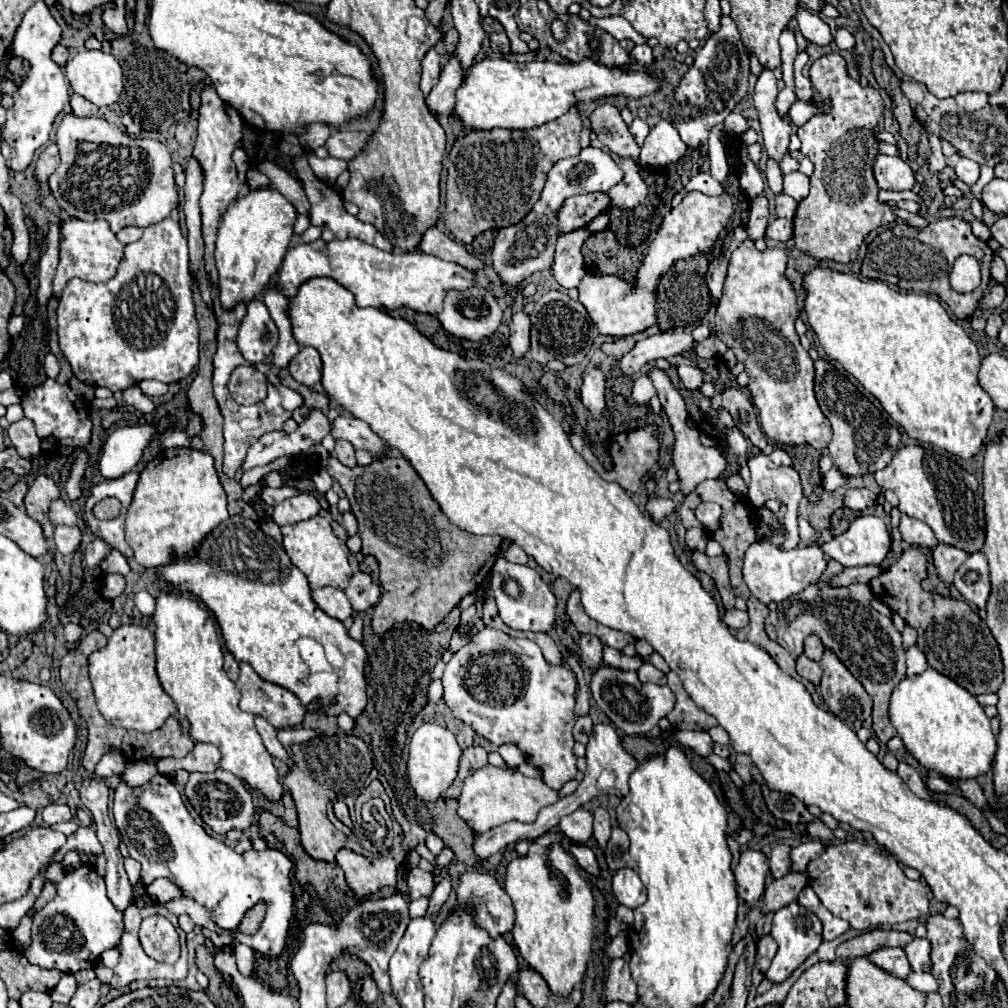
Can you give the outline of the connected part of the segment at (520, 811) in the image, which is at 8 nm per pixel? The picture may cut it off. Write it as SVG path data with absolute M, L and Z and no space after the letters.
M486 764L484 768L476 770L474 774L470 774L464 780L464 788L458 798L458 804L460 804L458 814L466 820L466 824L476 834L484 834L492 826L500 826L510 820L532 822L532 820L536 820L540 808L554 804L558 798L560 798L558 792L548 788L538 778L526 778L516 768L502 770L502 768L494 768L494 766Z

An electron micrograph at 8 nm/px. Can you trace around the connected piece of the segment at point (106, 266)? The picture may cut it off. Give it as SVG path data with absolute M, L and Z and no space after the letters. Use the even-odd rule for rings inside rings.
M76 218L64 220L62 222L62 238L66 238L66 240L60 242L60 260L56 276L52 280L52 294L56 298L62 296L62 290L66 288L68 280L74 276L88 280L88 282L96 282L96 284L108 282L110 278L116 276L116 268L124 258L124 246L116 238L116 234L110 230L106 220L94 220L94 222L84 222L84 220L76 220ZM86 252L88 252L88 258L86 258ZM70 254L76 254L76 256L70 256Z

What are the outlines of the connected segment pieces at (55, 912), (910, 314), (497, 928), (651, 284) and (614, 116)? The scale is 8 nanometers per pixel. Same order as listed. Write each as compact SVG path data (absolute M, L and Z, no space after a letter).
M80 866L56 884L56 898L36 912L32 922L32 944L24 950L30 964L40 968L56 968L72 974L82 968L92 968L98 956L114 948L124 932L122 914L116 912L114 904L106 896L104 878L100 878L94 866Z
M820 264L804 274L802 286L806 290L804 310L808 324L818 336L826 356L842 364L848 374L876 396L890 418L898 422L908 436L944 448L960 458L972 458L980 450L992 422L994 402L978 384L980 354L976 344L948 316L936 298L927 294L894 292L882 280L862 280Z
M464 872L458 884L458 904L476 904L476 924L486 928L490 936L510 932L514 926L514 908L508 894L496 878L484 872Z
M688 192L682 202L672 208L672 212L664 218L656 238L652 240L648 254L644 258L642 268L638 270L636 284L618 280L613 275L586 273L578 286L580 302L588 310L594 326L600 334L610 336L630 336L642 332L656 324L654 310L654 294L660 276L680 258L696 256L698 252L706 252L714 246L718 234L724 230L726 222L732 216L732 198L724 192L720 196L706 196L702 192Z
M598 104L588 118L590 128L610 152L618 154L620 158L638 160L640 146L634 142L626 122L620 116L620 110L614 104Z

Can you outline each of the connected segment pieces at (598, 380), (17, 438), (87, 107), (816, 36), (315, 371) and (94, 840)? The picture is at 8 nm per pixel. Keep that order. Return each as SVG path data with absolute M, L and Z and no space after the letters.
M592 368L590 372L586 372L580 398L582 398L582 404L590 410L590 414L596 420L606 412L604 390L606 390L606 384L604 384L604 374L600 372L600 368Z
M22 418L8 428L8 436L12 440L12 446L16 448L18 456L22 458L36 458L40 454L40 438L36 434L36 428L32 420Z
M72 94L70 106L76 116L96 116L98 114L98 106L94 106L92 102L88 102L86 98L82 98L78 94Z
M798 6L796 20L798 20L800 32L804 34L804 38L808 42L814 42L818 46L826 46L832 42L832 32L830 32L828 24L818 14L810 14L804 6Z
M312 346L300 348L300 352L290 360L288 370L294 380L298 380L304 386L314 386L320 382L322 376L322 360L320 354Z
M80 826L72 836L68 836L68 842L54 852L52 856L52 862L60 862L64 858L66 852L70 850L82 850L86 854L102 854L102 848L100 848L100 840L96 836L96 832L92 828L86 828L86 826Z

